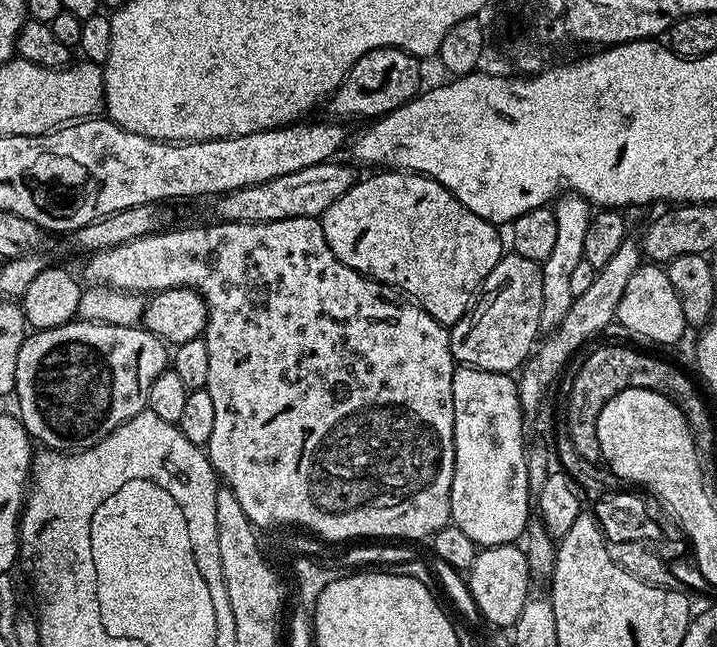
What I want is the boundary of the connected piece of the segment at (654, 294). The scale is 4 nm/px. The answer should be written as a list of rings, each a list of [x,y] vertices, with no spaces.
[[[641,263],[638,271],[630,278],[626,291],[622,293],[622,302],[618,302],[615,323],[644,340],[653,340],[656,344],[676,344],[683,338],[686,325],[682,302],[674,286],[670,286],[668,273],[661,265]]]

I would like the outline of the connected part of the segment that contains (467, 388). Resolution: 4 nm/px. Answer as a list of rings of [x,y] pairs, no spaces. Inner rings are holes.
[[[460,366],[452,373],[452,389],[454,478],[450,486],[451,523],[480,548],[517,543],[530,523],[524,446],[526,417],[520,408],[517,381],[506,372]]]

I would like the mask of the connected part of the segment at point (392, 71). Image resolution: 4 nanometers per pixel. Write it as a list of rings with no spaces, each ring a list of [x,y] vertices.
[[[375,48],[366,54],[362,54],[362,58],[358,62],[354,62],[354,66],[346,74],[346,78],[327,101],[326,109],[328,108],[329,114],[332,115],[329,117],[336,122],[348,122],[351,116],[379,118],[390,114],[394,110],[398,110],[404,104],[416,99],[422,91],[422,85],[420,85],[420,64],[421,61],[417,57],[412,56],[408,52],[403,52],[400,48]]]

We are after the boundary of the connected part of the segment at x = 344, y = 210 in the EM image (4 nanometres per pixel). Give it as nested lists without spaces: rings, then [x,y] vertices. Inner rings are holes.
[[[380,170],[372,175],[376,176],[357,179],[356,185],[319,217],[330,250],[354,271],[403,292],[440,324],[461,323],[468,308],[470,312],[473,307],[474,297],[481,291],[484,279],[502,255],[497,225],[462,206],[446,186],[418,172]]]

